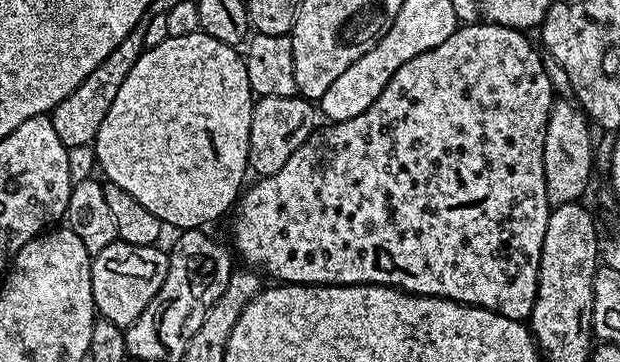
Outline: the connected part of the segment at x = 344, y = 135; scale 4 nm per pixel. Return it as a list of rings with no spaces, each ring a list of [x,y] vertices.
[[[467,22],[462,26],[459,26],[456,31],[449,35],[449,38],[445,39],[439,46],[435,46],[433,49],[425,50],[424,53],[417,54],[415,58],[411,58],[409,62],[405,62],[403,66],[392,77],[389,78],[388,84],[383,90],[381,90],[380,96],[371,106],[355,118],[349,118],[348,121],[337,121],[335,123],[328,123],[327,128],[323,126],[316,127],[309,138],[305,138],[305,142],[301,142],[301,146],[297,146],[297,150],[293,150],[293,155],[290,156],[289,162],[285,162],[285,166],[281,166],[281,170],[277,170],[277,174],[272,176],[260,176],[254,182],[255,185],[248,187],[246,191],[240,195],[237,203],[241,206],[241,210],[255,210],[251,214],[251,220],[295,220],[299,224],[303,224],[303,230],[305,230],[305,224],[320,224],[315,220],[315,212],[303,212],[303,208],[295,208],[295,200],[303,200],[303,196],[327,196],[327,200],[335,200],[345,196],[345,192],[353,192],[355,186],[359,186],[359,192],[365,192],[365,186],[367,188],[377,188],[377,180],[379,180],[379,170],[381,170],[381,186],[387,184],[387,192],[391,194],[391,202],[393,202],[393,210],[395,210],[395,224],[397,224],[397,230],[395,230],[395,266],[397,266],[397,272],[395,278],[387,278],[388,282],[395,282],[395,288],[404,292],[412,293],[416,296],[438,296],[441,300],[455,300],[459,304],[472,304],[474,308],[484,308],[490,312],[496,312],[501,314],[505,318],[510,320],[526,321],[530,317],[533,306],[535,305],[535,295],[537,294],[537,274],[539,273],[539,259],[541,258],[541,242],[545,242],[545,226],[547,225],[547,214],[549,211],[549,205],[547,203],[547,191],[545,190],[545,162],[543,161],[543,151],[545,150],[545,130],[547,129],[547,119],[551,113],[551,105],[553,103],[553,93],[551,90],[551,83],[549,82],[549,74],[547,73],[548,65],[543,64],[544,57],[541,55],[540,49],[530,44],[526,40],[524,33],[518,28],[506,28],[500,24],[493,24],[490,22]]]

